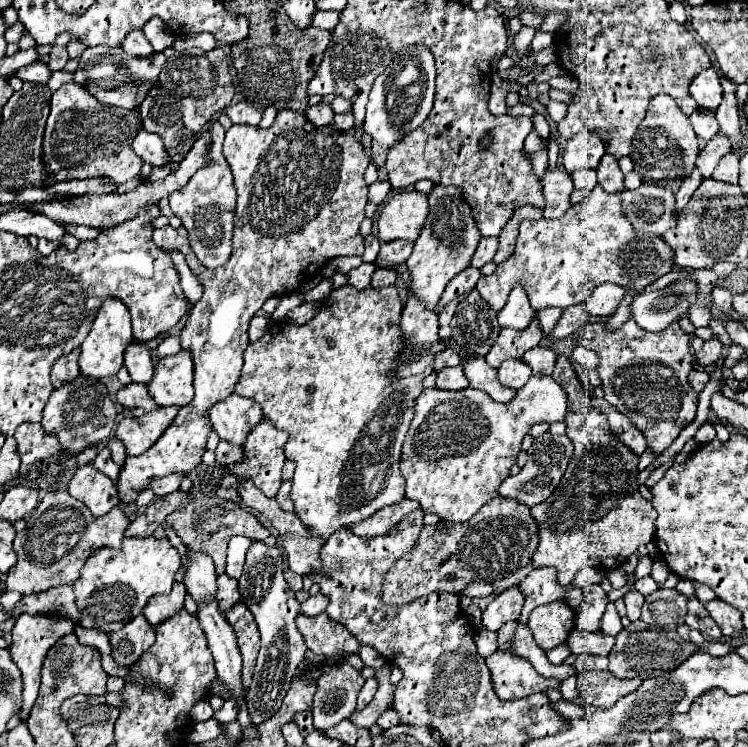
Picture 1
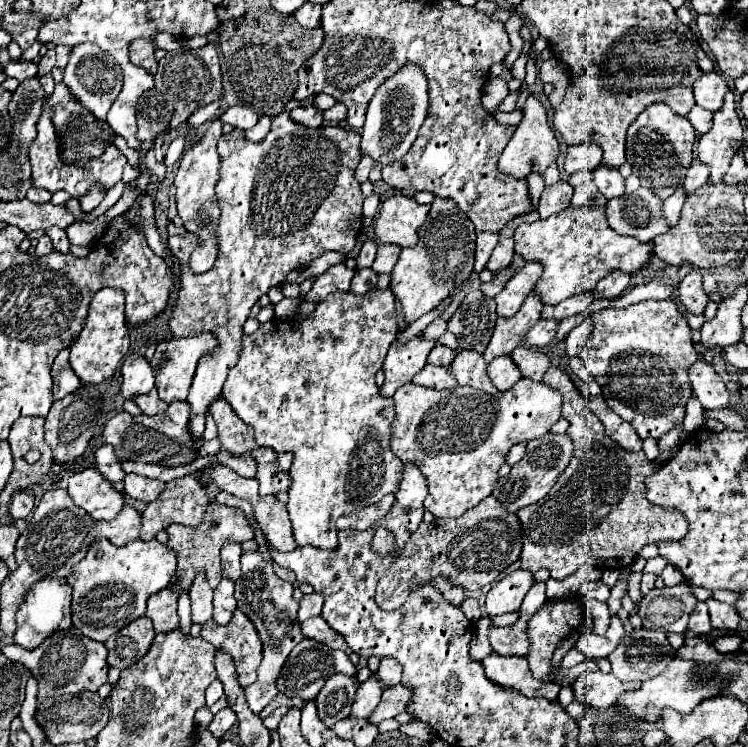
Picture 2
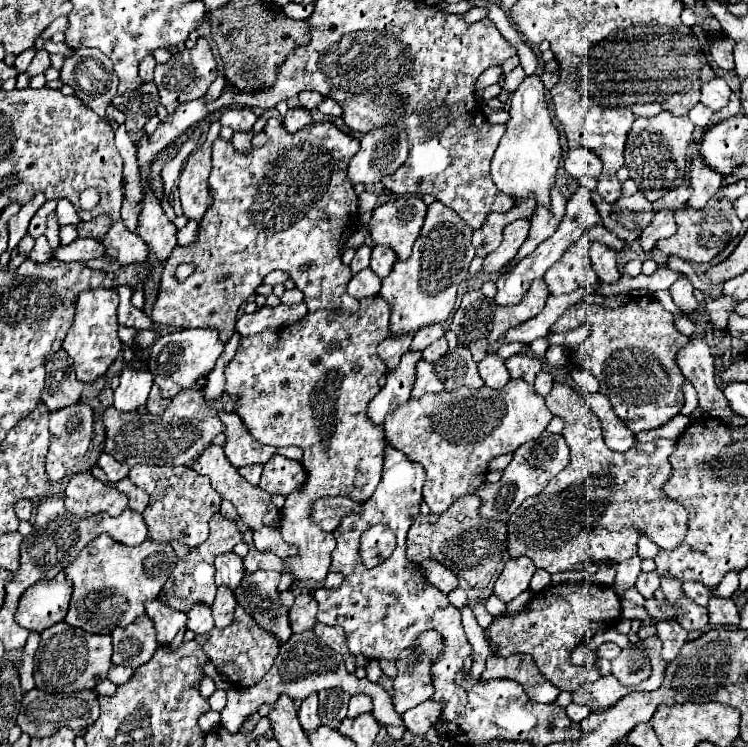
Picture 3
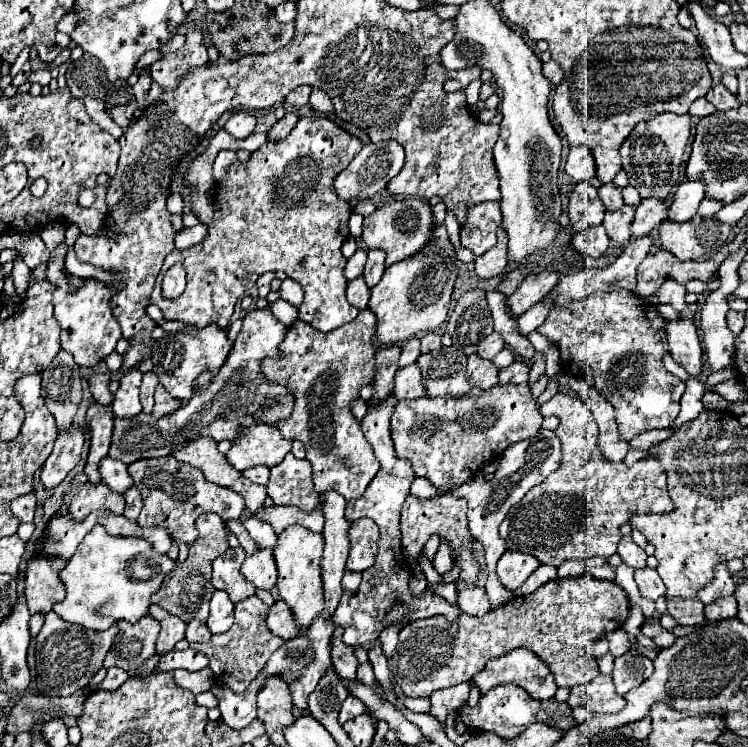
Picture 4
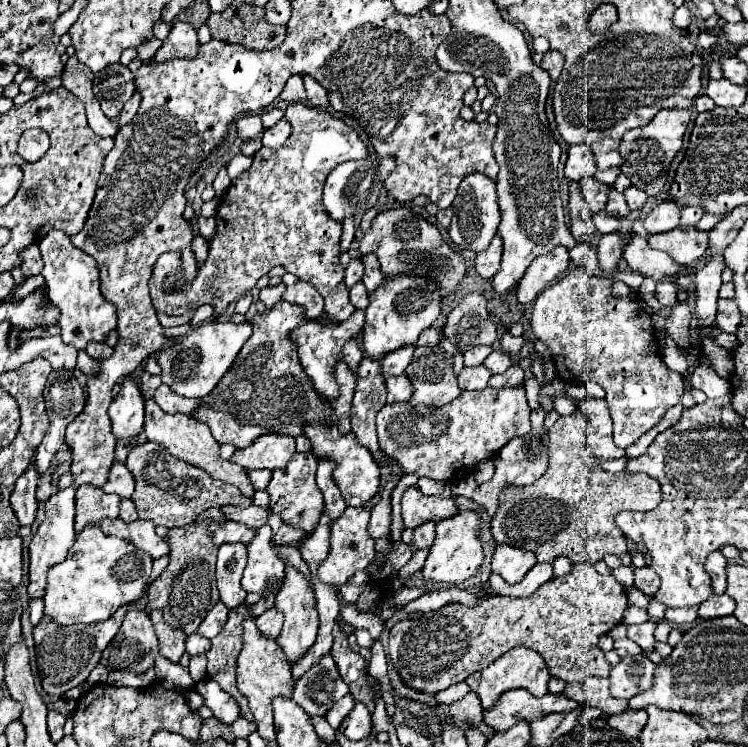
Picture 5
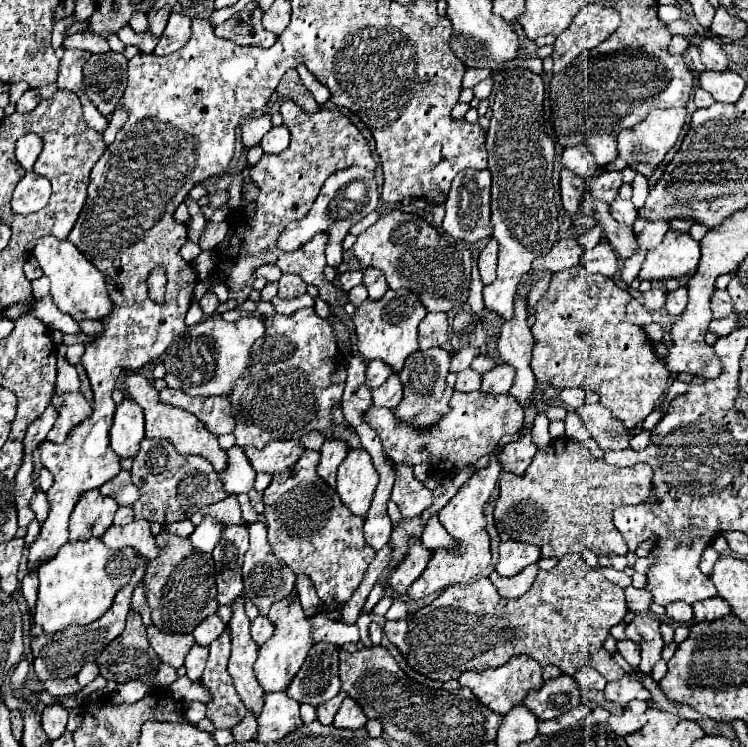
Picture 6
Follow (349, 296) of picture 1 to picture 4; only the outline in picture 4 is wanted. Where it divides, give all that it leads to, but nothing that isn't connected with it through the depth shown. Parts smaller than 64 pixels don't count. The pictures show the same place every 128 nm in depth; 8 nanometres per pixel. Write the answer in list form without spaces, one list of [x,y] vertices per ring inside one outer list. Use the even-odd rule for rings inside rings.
[[[370,308],[360,310],[356,320],[330,330],[330,332],[320,332],[312,328],[304,320],[296,320],[282,344],[280,344],[280,358],[264,358],[260,362],[260,372],[268,382],[278,382],[286,386],[294,394],[294,410],[288,420],[278,420],[272,424],[274,428],[280,430],[282,438],[286,440],[300,440],[306,446],[306,460],[314,468],[314,490],[318,494],[336,490],[340,492],[346,500],[354,500],[356,496],[362,496],[366,486],[372,482],[376,472],[380,470],[380,462],[374,456],[372,444],[366,440],[366,436],[360,430],[360,422],[352,414],[352,404],[356,398],[360,398],[360,388],[368,386],[374,378],[374,336],[376,336],[376,316]],[[290,526],[278,536],[278,546],[274,550],[274,560],[278,566],[278,590],[280,598],[290,604],[296,622],[302,626],[302,632],[310,628],[314,618],[324,608],[324,588],[320,576],[320,558],[324,550],[324,538],[318,534],[310,534],[302,526]]]

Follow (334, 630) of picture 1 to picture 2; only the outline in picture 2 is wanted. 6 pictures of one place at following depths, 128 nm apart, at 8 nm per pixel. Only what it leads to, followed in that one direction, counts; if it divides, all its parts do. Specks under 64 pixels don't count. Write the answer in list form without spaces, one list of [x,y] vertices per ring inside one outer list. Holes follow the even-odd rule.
[[[322,616],[306,620],[306,622],[302,624],[302,632],[304,632],[306,638],[312,638],[312,640],[316,640],[316,642],[320,642],[320,644],[326,644],[326,646],[332,648],[332,650],[344,650],[344,652],[350,656],[350,660],[352,660],[354,664],[358,664],[358,654],[354,654],[354,652],[348,648],[348,644],[344,644],[344,638],[338,636],[338,632],[334,632],[334,630],[326,624],[326,620],[324,620]]]

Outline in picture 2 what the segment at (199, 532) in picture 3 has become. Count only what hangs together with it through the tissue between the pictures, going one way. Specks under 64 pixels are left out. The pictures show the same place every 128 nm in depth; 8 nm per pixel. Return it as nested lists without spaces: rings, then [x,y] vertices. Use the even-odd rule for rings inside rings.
[[[194,476],[170,480],[158,500],[146,506],[142,514],[140,538],[148,542],[156,536],[158,530],[164,530],[172,522],[184,526],[200,524],[208,502],[210,500],[206,496],[206,490],[198,484]]]

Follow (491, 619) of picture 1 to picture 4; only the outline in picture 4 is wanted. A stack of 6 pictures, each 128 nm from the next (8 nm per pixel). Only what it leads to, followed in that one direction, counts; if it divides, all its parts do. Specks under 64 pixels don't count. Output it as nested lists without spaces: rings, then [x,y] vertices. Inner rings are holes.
[[[504,552],[496,566],[496,576],[502,582],[506,590],[520,588],[528,576],[540,566],[540,562],[534,556],[528,554],[516,554],[516,552]]]

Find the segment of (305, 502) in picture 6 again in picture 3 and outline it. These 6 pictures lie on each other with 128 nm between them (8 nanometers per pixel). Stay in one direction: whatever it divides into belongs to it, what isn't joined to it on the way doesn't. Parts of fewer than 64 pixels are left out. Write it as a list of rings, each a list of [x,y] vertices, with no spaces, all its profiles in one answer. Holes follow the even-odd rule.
[[[274,454],[262,470],[260,488],[268,494],[282,494],[288,496],[292,490],[300,488],[306,480],[306,472],[302,470],[300,462],[288,460],[280,454]],[[384,524],[368,528],[360,540],[360,556],[368,568],[374,568],[376,564],[384,562],[394,552],[394,548],[396,548],[396,536]]]

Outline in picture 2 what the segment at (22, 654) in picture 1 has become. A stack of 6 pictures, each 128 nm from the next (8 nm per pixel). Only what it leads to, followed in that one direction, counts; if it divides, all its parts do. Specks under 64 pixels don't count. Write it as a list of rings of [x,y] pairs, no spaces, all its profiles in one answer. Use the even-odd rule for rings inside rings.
[[[48,578],[42,580],[40,584],[36,584],[36,588],[32,588],[32,592],[28,592],[22,608],[16,614],[16,634],[14,634],[14,642],[22,648],[34,650],[38,648],[50,634],[58,632],[58,630],[66,630],[72,626],[72,618],[70,618],[70,596],[72,596],[72,588],[68,588],[64,578]]]

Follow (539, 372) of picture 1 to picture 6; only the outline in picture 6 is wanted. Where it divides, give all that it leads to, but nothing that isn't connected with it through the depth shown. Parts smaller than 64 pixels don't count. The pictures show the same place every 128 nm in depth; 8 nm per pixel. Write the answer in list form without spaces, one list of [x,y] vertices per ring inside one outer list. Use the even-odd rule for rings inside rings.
[[[500,364],[484,374],[480,390],[488,394],[506,394],[512,388],[512,384],[514,384],[514,368],[508,364]]]

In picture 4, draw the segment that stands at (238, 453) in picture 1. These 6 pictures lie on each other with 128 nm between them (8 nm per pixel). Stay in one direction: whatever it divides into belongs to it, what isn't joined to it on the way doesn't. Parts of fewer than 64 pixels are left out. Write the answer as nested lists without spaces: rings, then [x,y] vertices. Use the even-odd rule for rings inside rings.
[[[252,466],[252,468],[244,470],[242,474],[244,474],[248,480],[256,482],[256,484],[266,484],[268,478],[270,478],[270,470],[268,470],[266,466]]]

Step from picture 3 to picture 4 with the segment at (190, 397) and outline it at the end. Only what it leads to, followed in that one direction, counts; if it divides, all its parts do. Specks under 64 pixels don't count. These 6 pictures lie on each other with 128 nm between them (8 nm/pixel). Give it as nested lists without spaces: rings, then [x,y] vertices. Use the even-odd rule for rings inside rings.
[[[268,308],[264,310],[250,310],[244,318],[244,326],[238,334],[238,338],[232,344],[232,350],[228,354],[228,360],[222,364],[222,368],[216,372],[216,376],[210,376],[208,372],[202,374],[196,384],[194,384],[194,396],[192,400],[188,400],[186,404],[182,404],[176,412],[162,416],[160,420],[154,418],[152,414],[144,414],[140,412],[134,418],[114,418],[114,432],[112,432],[112,444],[110,444],[110,452],[108,456],[112,456],[114,460],[122,460],[124,464],[132,464],[136,460],[150,460],[150,458],[162,458],[162,456],[170,456],[172,452],[176,452],[182,444],[196,440],[196,438],[204,438],[210,436],[216,442],[228,438],[234,440],[236,432],[238,432],[238,424],[240,424],[240,416],[256,416],[256,420],[260,422],[268,422],[274,424],[278,418],[288,418],[292,412],[292,394],[288,392],[288,388],[280,388],[280,384],[268,384],[262,376],[260,376],[260,360],[264,356],[276,356],[280,340],[284,340],[284,332],[288,328],[278,322]],[[92,374],[90,378],[90,392],[94,400],[102,406],[108,406],[112,402],[112,392],[108,390],[108,382],[110,382],[110,374]]]

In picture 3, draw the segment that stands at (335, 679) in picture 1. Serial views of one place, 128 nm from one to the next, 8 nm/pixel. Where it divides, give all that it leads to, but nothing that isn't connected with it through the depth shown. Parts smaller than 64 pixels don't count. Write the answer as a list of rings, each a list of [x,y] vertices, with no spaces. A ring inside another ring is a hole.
[[[330,688],[330,690],[324,690],[324,692],[318,692],[318,698],[320,698],[320,718],[322,718],[322,722],[326,726],[330,726],[332,730],[338,730],[338,726],[346,718],[350,694],[340,690],[340,688]]]

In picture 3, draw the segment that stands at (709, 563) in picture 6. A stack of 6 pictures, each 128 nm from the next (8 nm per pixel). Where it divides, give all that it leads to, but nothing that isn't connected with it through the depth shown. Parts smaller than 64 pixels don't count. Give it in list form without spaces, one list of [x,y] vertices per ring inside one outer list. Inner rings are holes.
[[[684,582],[682,592],[700,606],[708,606],[708,600],[712,598],[712,590],[706,588],[704,584],[696,584],[696,582]]]

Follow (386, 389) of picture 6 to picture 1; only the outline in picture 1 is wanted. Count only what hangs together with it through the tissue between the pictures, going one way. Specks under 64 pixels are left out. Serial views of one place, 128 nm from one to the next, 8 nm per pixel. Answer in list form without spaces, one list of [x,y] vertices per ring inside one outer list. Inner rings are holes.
[[[456,366],[456,368],[444,368],[444,370],[440,370],[436,386],[440,386],[442,390],[464,390],[464,388],[470,386],[470,382],[464,376],[462,366]]]

